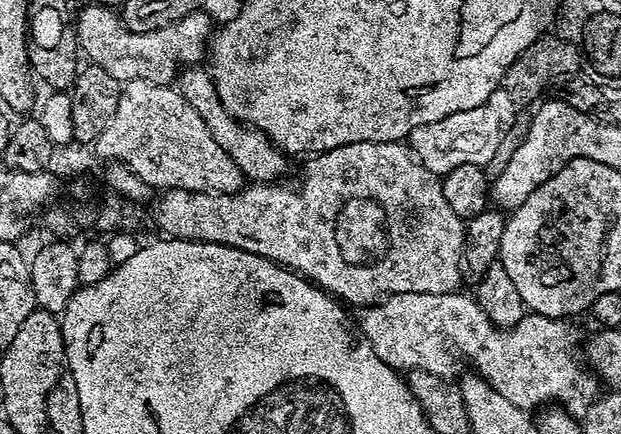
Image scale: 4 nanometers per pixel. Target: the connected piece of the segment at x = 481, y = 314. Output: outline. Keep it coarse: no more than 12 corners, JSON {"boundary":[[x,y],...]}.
{"boundary":[[472,294],[387,295],[360,334],[398,373],[446,339],[511,405],[588,411],[568,318],[502,329]]}

